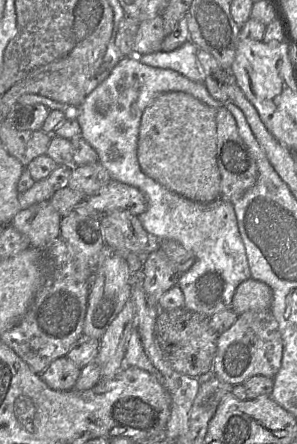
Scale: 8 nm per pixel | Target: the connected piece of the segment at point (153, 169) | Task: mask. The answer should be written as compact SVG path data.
M187 93L157 95L144 111L140 123L137 158L142 172L166 189L190 200L207 203L219 198L216 113L217 109Z

